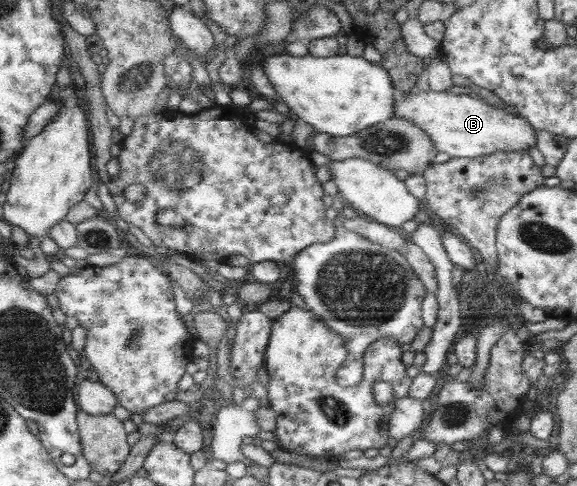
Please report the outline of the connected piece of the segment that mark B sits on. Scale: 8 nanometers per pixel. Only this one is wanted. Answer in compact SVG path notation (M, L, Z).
M418 88L412 92L398 93L394 117L412 121L425 130L436 148L451 158L481 157L499 150L527 151L537 141L535 131L523 118L463 93L450 94L431 89L421 91Z

